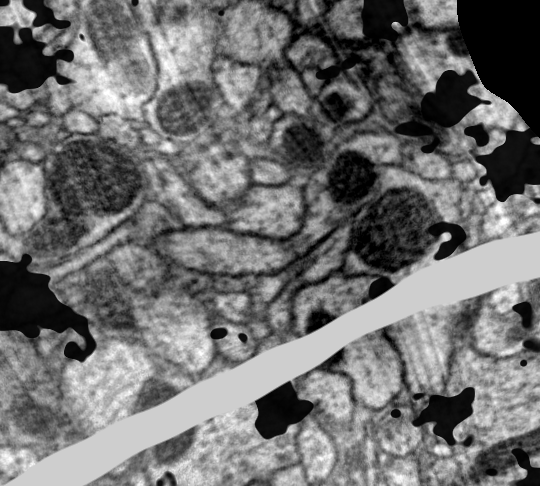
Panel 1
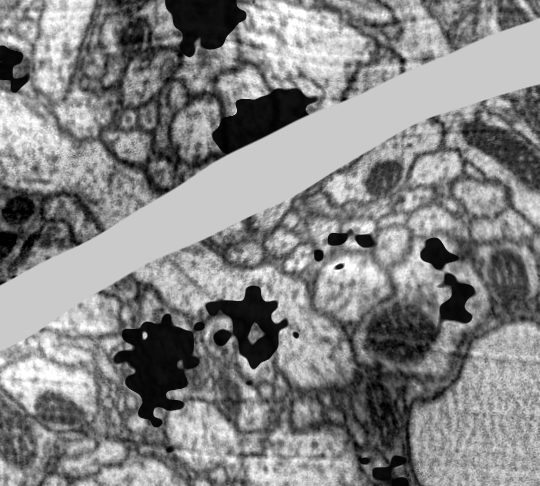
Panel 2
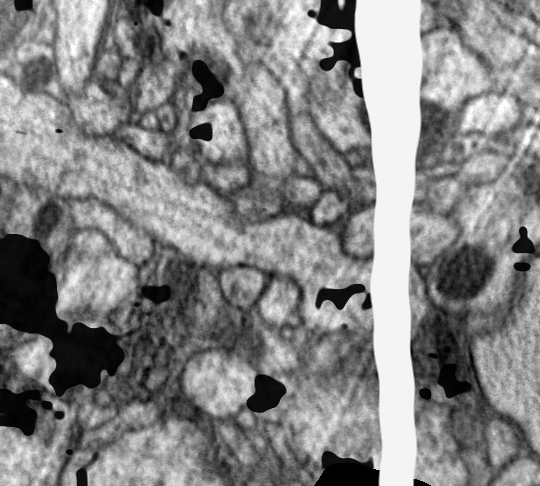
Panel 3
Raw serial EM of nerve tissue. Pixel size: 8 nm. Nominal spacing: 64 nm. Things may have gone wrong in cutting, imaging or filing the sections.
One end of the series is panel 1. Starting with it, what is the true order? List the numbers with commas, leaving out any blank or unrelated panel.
1, 3, 2

